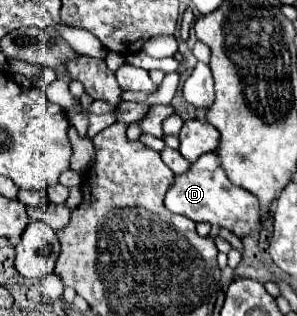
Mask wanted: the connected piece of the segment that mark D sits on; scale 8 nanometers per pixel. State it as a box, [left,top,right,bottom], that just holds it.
[165,151,261,237]

